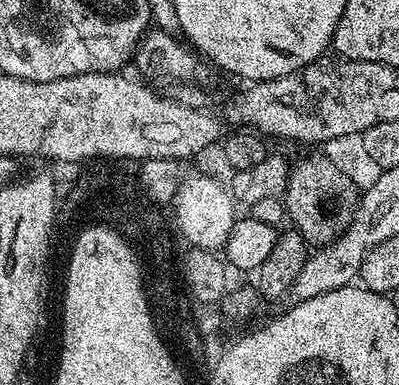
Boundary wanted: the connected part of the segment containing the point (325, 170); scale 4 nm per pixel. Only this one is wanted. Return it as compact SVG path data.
M323 154L293 163L288 174L288 187L282 195L284 208L292 219L289 220L291 227L299 230L308 246L323 246L335 240L351 220L357 199L357 185L336 166L335 160L328 160Z

